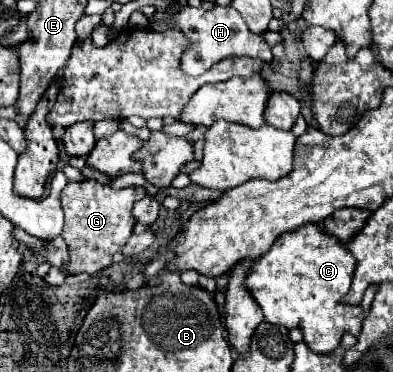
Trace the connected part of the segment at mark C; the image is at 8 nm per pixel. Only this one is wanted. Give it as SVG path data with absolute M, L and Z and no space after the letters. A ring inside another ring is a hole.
M306 224L294 232L284 232L264 256L252 262L254 272L252 270L248 272L246 288L262 308L266 322L284 326L284 328L300 328L304 334L304 342L312 352L328 354L338 348L344 332L358 336L362 328L360 318L356 318L356 306L340 304L342 296L350 288L354 266L356 266L356 260L352 258L352 254L348 254L348 248L342 242L336 242L332 236L324 234L320 226Z

